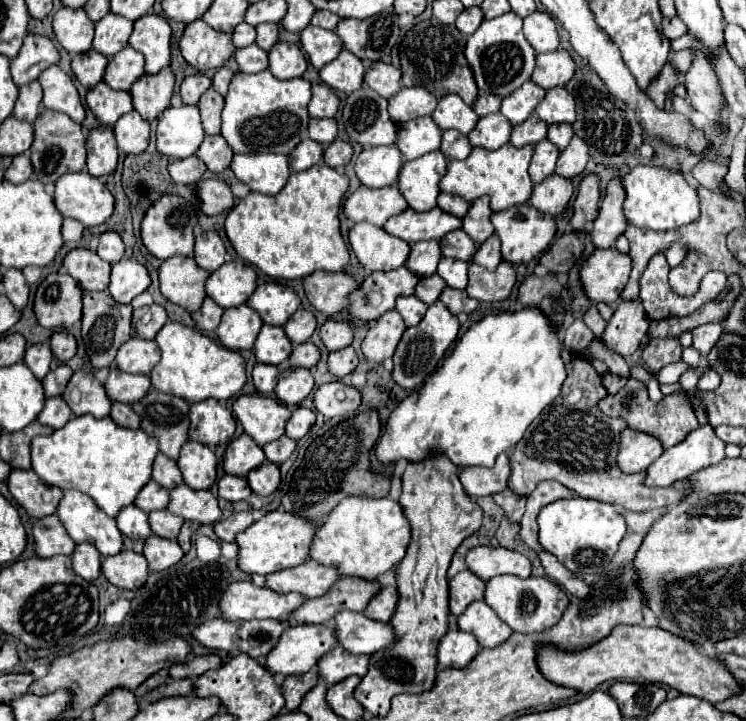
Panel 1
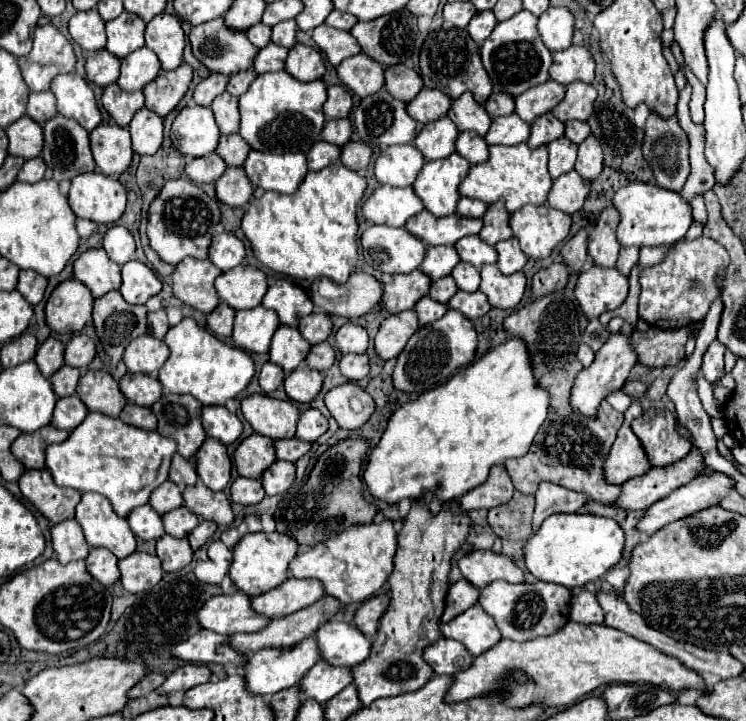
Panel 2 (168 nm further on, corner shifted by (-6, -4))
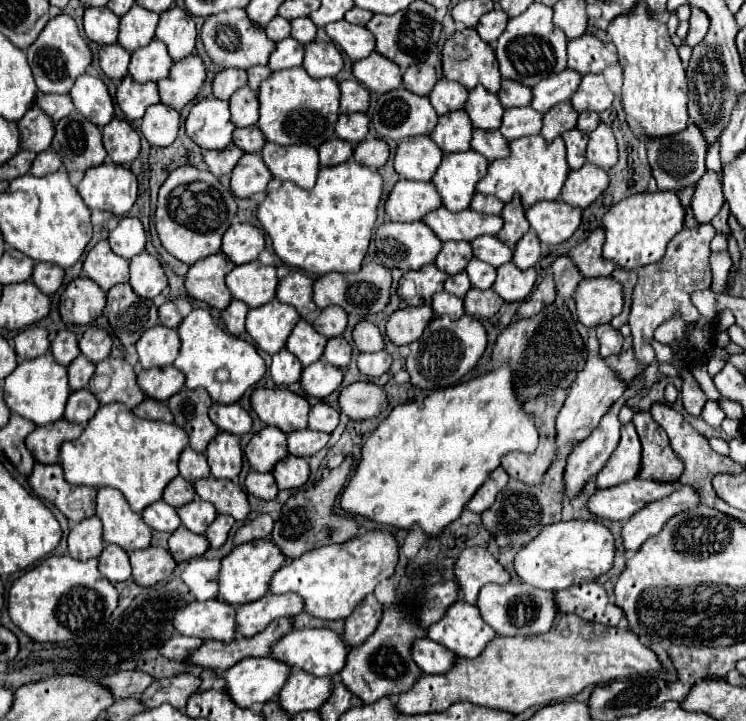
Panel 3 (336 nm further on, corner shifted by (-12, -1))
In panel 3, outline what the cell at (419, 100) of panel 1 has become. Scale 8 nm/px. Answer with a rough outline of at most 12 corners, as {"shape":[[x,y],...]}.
{"shape":[[440,79],[428,99],[438,115],[464,107],[468,89]]}

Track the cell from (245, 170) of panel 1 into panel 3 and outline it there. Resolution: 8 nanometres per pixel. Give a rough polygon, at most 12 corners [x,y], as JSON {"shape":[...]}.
{"shape":[[266,143],[262,159],[274,179],[312,189],[318,151]]}

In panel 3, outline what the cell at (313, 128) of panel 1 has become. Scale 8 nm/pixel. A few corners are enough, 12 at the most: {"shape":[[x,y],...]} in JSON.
{"shape":[[364,113],[340,115],[336,137],[358,145],[368,135]]}

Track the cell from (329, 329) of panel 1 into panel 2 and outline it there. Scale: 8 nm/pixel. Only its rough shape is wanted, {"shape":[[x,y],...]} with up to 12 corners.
{"shape":[[346,322],[336,332],[342,354],[366,354],[368,334],[360,324]]}

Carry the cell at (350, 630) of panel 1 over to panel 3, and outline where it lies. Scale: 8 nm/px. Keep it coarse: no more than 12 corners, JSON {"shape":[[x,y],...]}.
{"shape":[[294,629],[272,657],[312,675],[336,675],[348,645],[328,629]]}

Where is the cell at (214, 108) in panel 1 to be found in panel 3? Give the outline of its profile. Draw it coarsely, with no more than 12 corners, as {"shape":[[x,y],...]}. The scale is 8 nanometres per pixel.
{"shape":[[240,87],[230,97],[232,123],[258,121],[258,93]]}

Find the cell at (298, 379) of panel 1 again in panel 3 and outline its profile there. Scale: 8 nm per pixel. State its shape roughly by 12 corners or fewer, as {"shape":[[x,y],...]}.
{"shape":[[320,359],[302,369],[300,387],[324,399],[342,383],[342,369]]}

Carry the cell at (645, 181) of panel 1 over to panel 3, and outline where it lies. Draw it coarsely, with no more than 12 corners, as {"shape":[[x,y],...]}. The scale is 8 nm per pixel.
{"shape":[[674,191],[608,209],[604,257],[624,269],[660,261],[684,229]]}

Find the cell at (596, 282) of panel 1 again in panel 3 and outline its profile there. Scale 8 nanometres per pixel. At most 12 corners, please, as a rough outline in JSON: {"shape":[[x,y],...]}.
{"shape":[[614,277],[582,279],[578,319],[608,323],[622,311],[624,289]]}

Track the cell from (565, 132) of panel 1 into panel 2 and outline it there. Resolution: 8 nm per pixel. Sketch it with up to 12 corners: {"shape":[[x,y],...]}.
{"shape":[[580,120],[566,122],[566,136],[580,144],[590,136],[590,126]]}

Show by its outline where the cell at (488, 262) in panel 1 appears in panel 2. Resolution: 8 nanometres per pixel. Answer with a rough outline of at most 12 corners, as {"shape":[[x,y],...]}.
{"shape":[[510,238],[496,244],[498,268],[502,274],[522,270],[528,256],[520,242]]}

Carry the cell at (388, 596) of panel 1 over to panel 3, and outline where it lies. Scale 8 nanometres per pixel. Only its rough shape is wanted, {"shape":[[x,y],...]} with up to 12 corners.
{"shape":[[368,595],[346,619],[344,641],[362,645],[378,627],[382,603]]}

